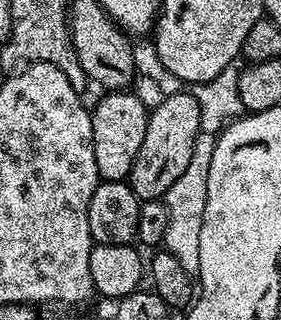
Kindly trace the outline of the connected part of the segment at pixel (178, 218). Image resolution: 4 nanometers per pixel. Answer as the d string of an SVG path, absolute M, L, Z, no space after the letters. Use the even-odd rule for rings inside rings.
M201 130L194 139L193 153L189 165L181 173L181 177L173 182L164 196L166 206L166 228L163 235L164 249L173 254L177 262L184 267L185 272L192 276L200 270L201 227L204 222L205 206L208 202L209 165L215 149L216 135L207 130Z

